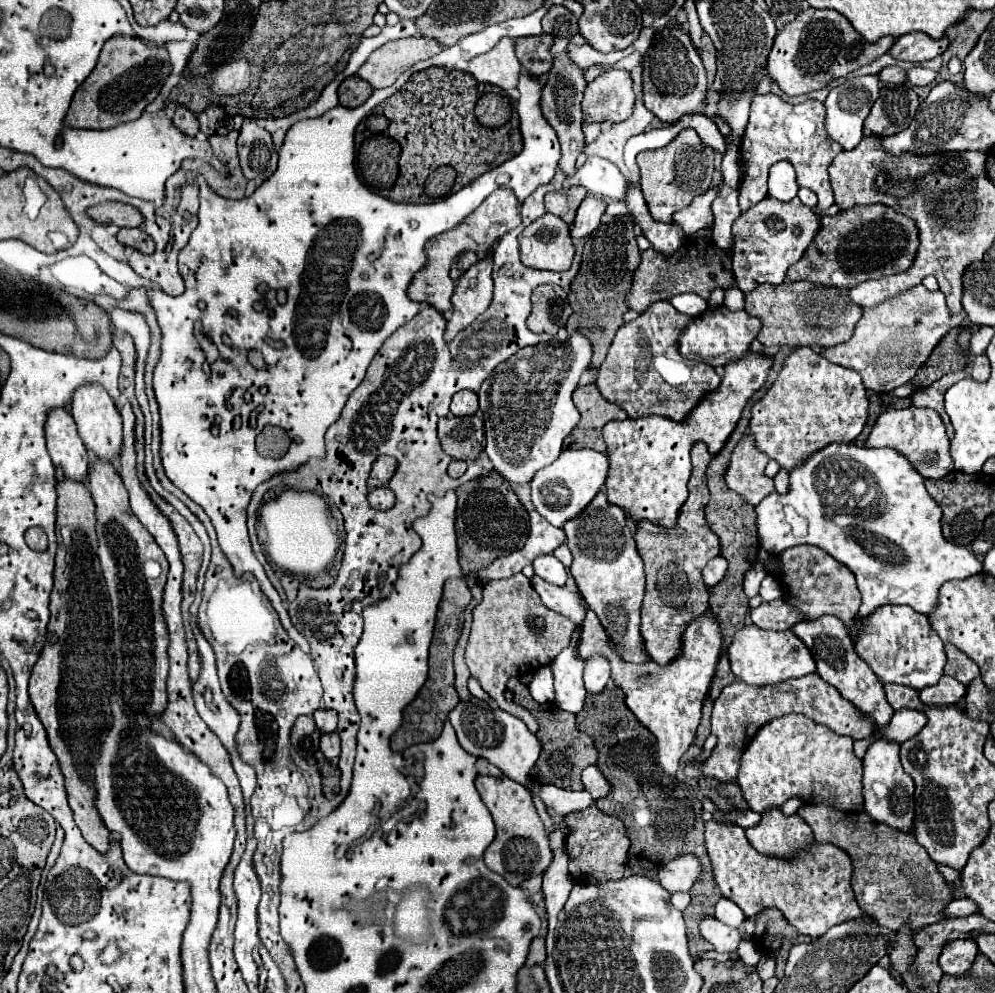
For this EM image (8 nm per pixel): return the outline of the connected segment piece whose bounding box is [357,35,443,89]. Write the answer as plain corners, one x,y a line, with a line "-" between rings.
421,35
407,37
399,41
385,43
379,47
367,61
361,65
357,75
365,79
373,89
389,87
395,83
395,79
413,67
417,61
429,59
437,55
443,47
431,39
425,39

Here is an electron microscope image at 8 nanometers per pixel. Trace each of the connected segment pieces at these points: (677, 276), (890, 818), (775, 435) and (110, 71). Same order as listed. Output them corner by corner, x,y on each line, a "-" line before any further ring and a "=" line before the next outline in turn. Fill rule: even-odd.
685,241
681,249
671,257
663,257
655,253
653,249
641,251
641,263
637,271
633,273
633,285
631,285
631,291
625,295
625,301
629,309
643,313
651,303
659,299
671,299
673,295
681,295
681,293
697,293
699,297
707,299
715,287
729,289
733,285
735,281
733,281
731,257
727,257
713,243
707,245
707,257
699,257
697,247
691,241
-
711,273
715,275
713,279
711,279
=
875,741
865,757
863,757
863,797
865,797
865,813
875,821
885,823
897,831
913,833
913,779
903,771
899,761
899,745
=
797,347
787,357
783,371
779,373
779,377
771,385
771,389
753,405
749,433
755,437
755,443
763,453
767,453
771,459
779,461
779,465
785,467
787,471
791,471
793,465
799,465
813,451
817,451
829,443
853,443
855,437
865,427
867,405
869,405
867,391
863,387
861,377
855,371
827,361
825,357
815,353
811,347
=
115,35
103,45
95,69
75,91
65,125
73,129
111,129
137,119
159,95
169,73
171,63
163,47
149,47
139,37

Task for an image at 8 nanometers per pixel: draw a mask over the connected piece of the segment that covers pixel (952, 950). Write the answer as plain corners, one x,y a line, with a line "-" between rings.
957,939
943,947
943,951
939,955
939,967
947,975
961,977
973,967
975,957
977,957
975,941
973,939

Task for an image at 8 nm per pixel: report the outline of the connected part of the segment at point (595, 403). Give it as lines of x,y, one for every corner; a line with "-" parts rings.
583,385
573,391
573,403
581,413
581,421
577,427
567,435
563,449
583,449
591,447
597,451
605,451
605,441
603,441
603,427
613,421
613,419
625,419
627,413
601,397
597,391
597,385

